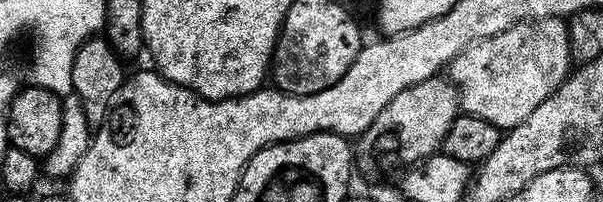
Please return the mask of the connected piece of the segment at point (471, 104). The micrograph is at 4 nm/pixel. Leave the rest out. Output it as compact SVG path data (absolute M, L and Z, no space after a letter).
M517 24L493 35L473 40L446 66L446 74L459 94L459 109L466 114L486 120L507 132L525 121L534 108L546 100L570 74L570 51L563 37L552 42L552 50L531 30L531 25Z

